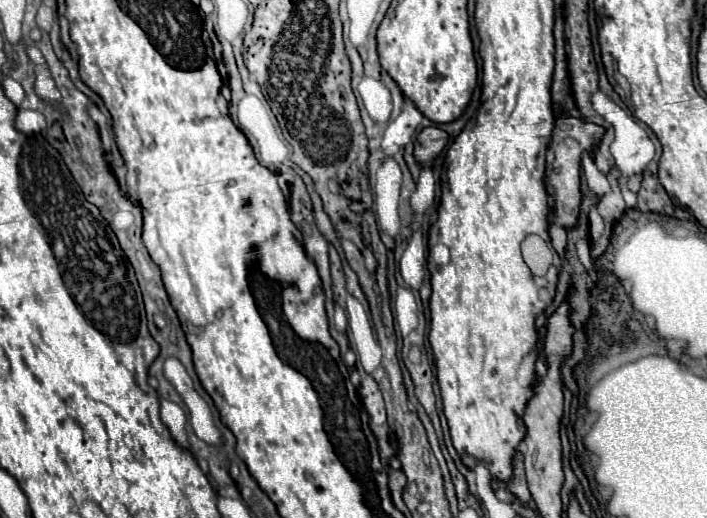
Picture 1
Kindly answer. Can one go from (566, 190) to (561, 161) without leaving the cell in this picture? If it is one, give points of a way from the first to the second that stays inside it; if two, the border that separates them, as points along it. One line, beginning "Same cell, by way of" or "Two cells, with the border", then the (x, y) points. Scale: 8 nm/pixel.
Same cell, by way of (566, 176)

